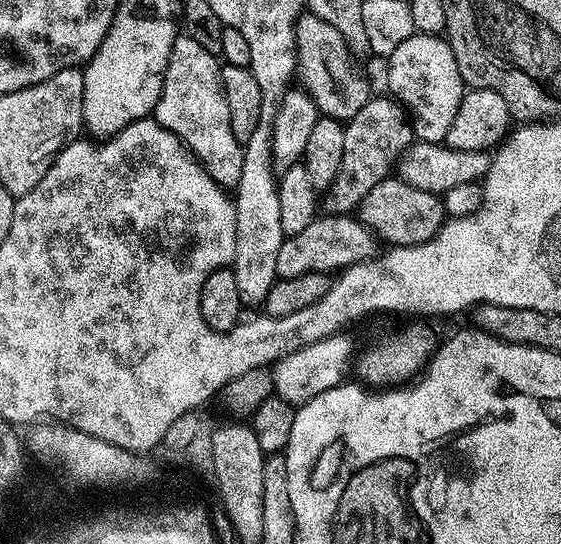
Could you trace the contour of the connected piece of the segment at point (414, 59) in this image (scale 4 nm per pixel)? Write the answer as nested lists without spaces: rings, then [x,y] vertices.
[[[416,32],[409,40],[405,40],[405,44],[397,44],[386,62],[390,97],[403,103],[411,117],[416,139],[446,143],[447,133],[457,117],[457,108],[461,108],[465,93],[463,77],[446,37]]]

